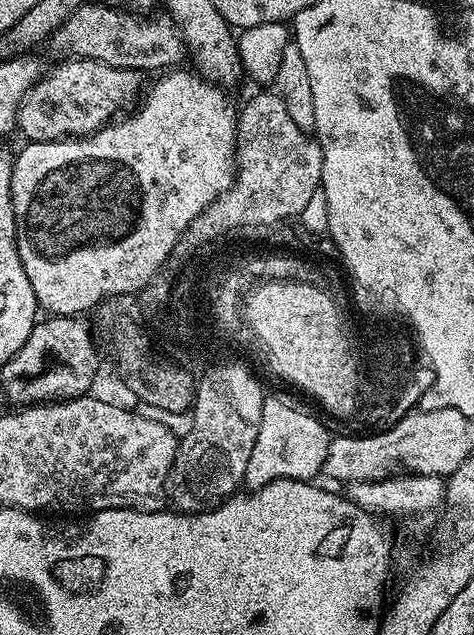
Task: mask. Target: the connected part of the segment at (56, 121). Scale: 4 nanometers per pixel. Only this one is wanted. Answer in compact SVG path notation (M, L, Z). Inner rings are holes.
M64 59L61 61L64 62L57 69L49 68L44 76L36 82L35 87L29 93L24 94L20 110L16 113L19 132L24 132L28 141L58 141L97 133L121 112L119 109L140 89L141 74L137 70L119 69L110 67L101 61L87 59Z

